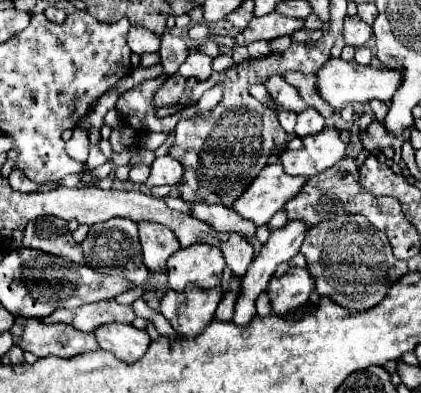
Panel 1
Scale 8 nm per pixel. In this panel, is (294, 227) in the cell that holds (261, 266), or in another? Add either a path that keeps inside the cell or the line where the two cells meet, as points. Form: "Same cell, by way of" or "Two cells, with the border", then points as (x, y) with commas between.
Same cell, by way of (277, 246)

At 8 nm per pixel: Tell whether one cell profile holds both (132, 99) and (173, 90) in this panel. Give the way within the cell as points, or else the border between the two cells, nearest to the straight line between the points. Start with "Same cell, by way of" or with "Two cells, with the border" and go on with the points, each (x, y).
Two cells, with the border (158, 109), (155, 106), (154, 97), (156, 96), (156, 93), (161, 89), (161, 86), (165, 85), (165, 82), (168, 80), (168, 77)

